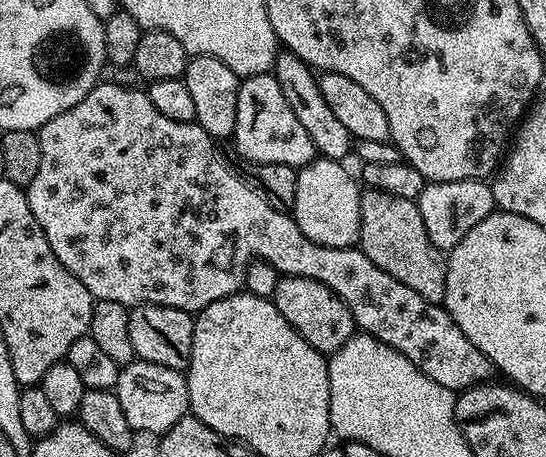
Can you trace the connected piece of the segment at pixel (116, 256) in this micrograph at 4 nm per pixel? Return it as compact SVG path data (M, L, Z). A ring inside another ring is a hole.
M97 83L96 87L90 90L90 94L86 94L86 98L82 98L82 102L78 102L70 110L58 114L58 118L50 118L50 122L46 122L40 127L38 135L41 142L41 161L38 174L26 188L30 210L34 214L38 226L42 226L46 242L50 242L50 250L54 250L58 262L62 262L62 266L66 266L66 270L70 270L70 274L74 274L74 278L78 278L78 282L82 282L82 286L86 286L86 290L93 298L122 302L129 306L138 304L174 306L184 312L195 314L201 312L206 306L210 306L210 302L241 291L245 287L244 276L247 274L248 265L252 261L264 261L269 263L280 276L314 278L318 282L322 282L322 286L334 290L334 294L338 294L338 298L342 298L342 302L346 302L357 329L363 335L378 338L378 342L386 342L386 346L390 346L406 358L410 358L410 362L414 362L414 366L418 366L418 370L422 370L430 378L434 378L434 382L438 382L438 386L446 386L451 392L459 394L466 388L474 387L475 384L483 384L493 379L494 369L492 363L486 358L486 354L482 354L482 350L478 350L478 346L474 346L474 342L470 342L470 338L466 338L466 334L462 334L462 330L445 308L426 302L426 298L422 298L422 294L414 294L414 290L410 290L410 286L402 286L402 282L398 282L398 278L390 278L390 274L386 274L386 270L378 270L378 266L374 266L374 262L370 262L370 258L366 258L366 254L360 251L359 247L335 248L334 246L322 246L318 242L310 242L310 238L306 238L306 234L302 234L302 230L298 230L296 221L289 213L274 210L274 206L270 206L266 202L266 198L262 198L262 194L258 194L250 186L246 186L246 182L241 180L229 165L228 169L216 157L217 145L212 137L206 134L206 130L202 130L200 124L168 118L154 106L147 91L140 90L139 92L136 88L123 88L120 84L104 83Z

